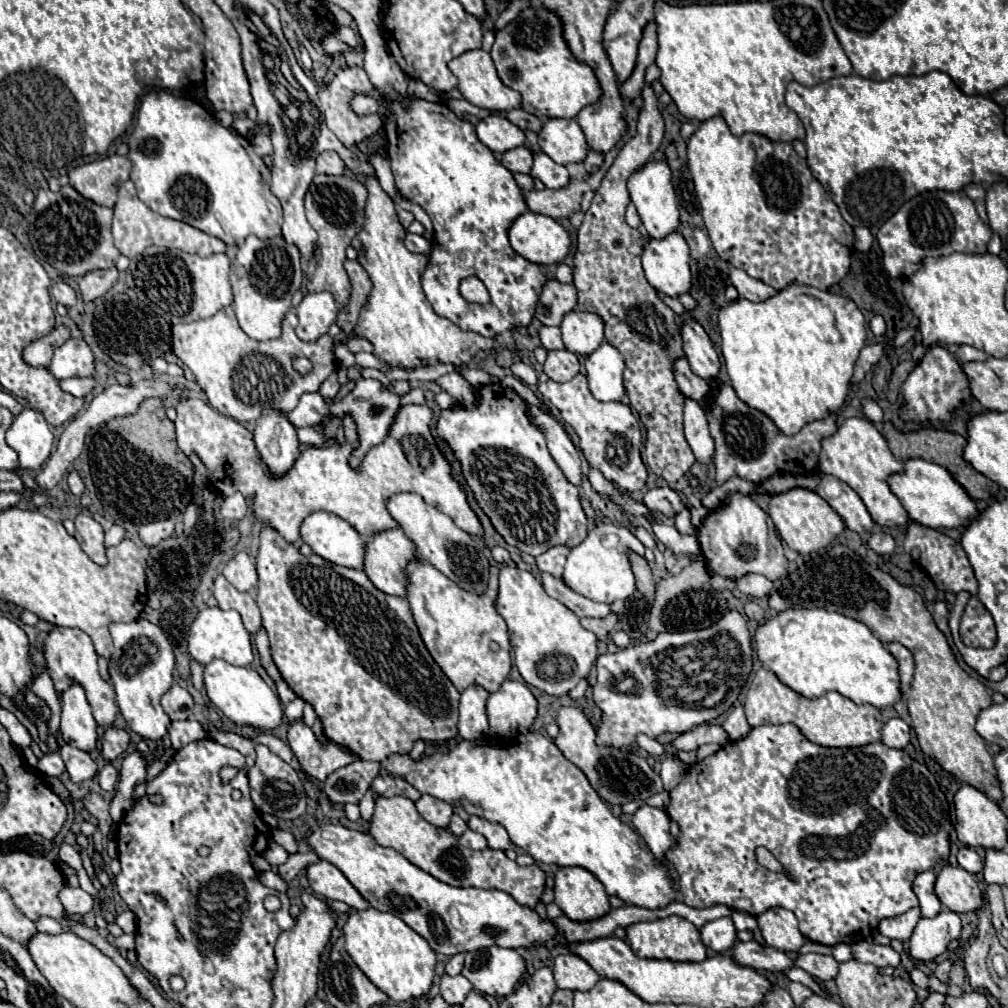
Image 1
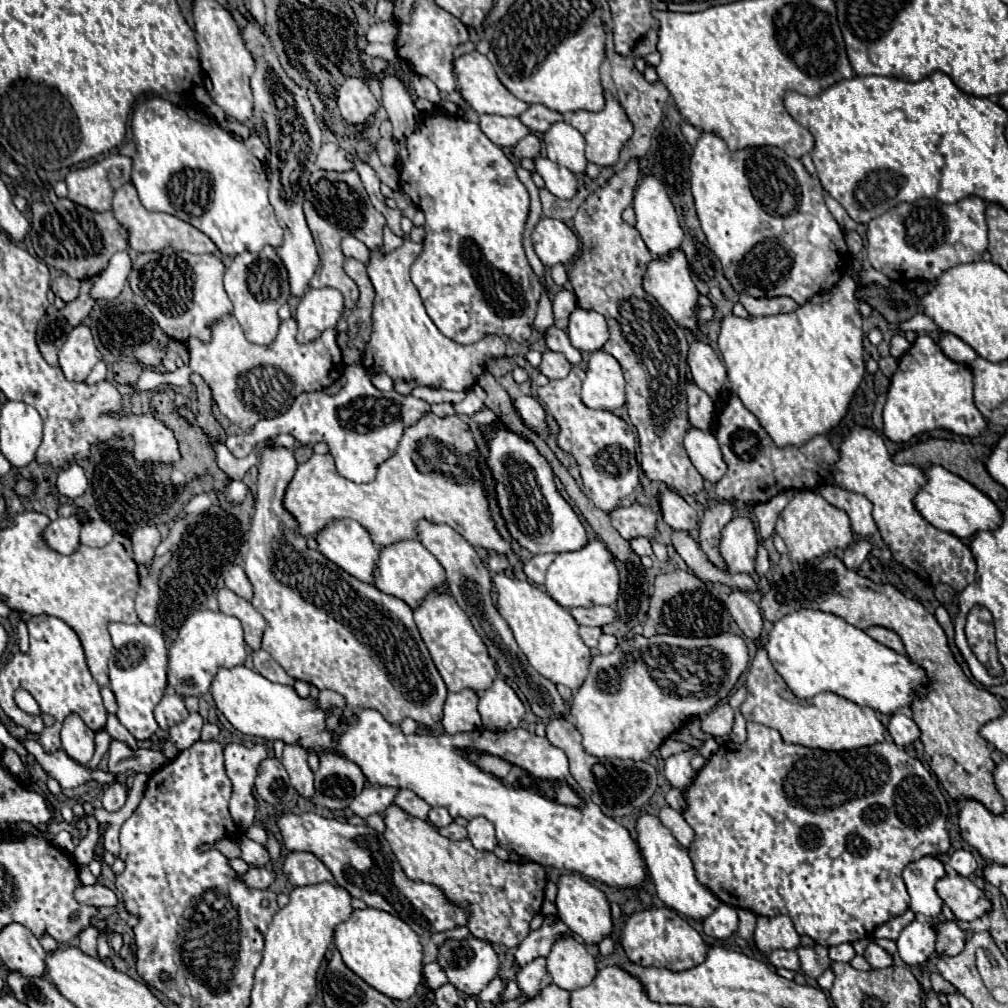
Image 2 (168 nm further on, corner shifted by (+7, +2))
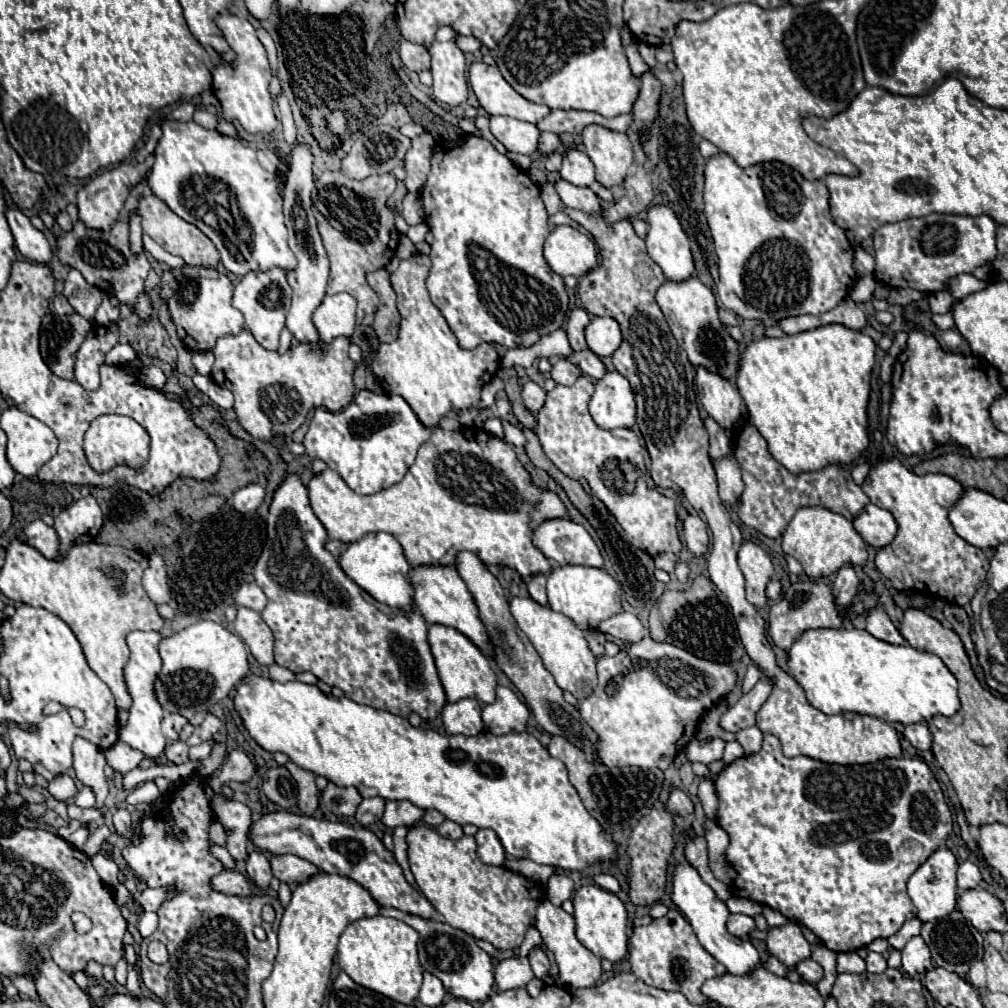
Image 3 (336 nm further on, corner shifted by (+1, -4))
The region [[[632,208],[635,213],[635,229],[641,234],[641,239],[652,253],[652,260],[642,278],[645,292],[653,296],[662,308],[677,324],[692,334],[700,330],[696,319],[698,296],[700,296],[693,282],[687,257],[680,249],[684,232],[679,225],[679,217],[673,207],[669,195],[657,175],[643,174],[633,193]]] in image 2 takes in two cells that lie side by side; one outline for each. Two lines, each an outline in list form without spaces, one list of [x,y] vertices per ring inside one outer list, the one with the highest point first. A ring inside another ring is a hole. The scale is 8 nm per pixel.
[[[643,174],[633,193],[632,208],[635,213],[635,229],[653,256],[667,259],[669,252],[680,248],[684,232],[679,225],[679,217],[669,195],[657,175]]]
[[[680,248],[669,252],[667,259],[653,256],[648,262],[647,269],[642,278],[642,286],[645,292],[653,296],[662,308],[671,316],[677,324],[692,334],[692,331],[700,330],[696,319],[698,296],[700,296],[693,282],[687,257]]]

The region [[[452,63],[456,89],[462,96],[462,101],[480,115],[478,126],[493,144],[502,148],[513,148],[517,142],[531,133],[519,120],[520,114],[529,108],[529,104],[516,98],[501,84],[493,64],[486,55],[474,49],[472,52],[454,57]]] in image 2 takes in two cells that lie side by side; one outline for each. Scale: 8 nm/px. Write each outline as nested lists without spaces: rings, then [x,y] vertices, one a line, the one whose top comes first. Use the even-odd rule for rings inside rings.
[[[474,49],[472,52],[462,54],[461,56],[454,57],[453,72],[456,80],[456,89],[462,96],[462,101],[477,114],[492,114],[506,117],[519,117],[522,112],[529,108],[529,104],[516,98],[511,94],[503,84],[501,84],[497,74],[487,58],[482,52]]]
[[[481,114],[478,126],[493,144],[502,148],[513,148],[517,142],[531,133],[519,117]]]

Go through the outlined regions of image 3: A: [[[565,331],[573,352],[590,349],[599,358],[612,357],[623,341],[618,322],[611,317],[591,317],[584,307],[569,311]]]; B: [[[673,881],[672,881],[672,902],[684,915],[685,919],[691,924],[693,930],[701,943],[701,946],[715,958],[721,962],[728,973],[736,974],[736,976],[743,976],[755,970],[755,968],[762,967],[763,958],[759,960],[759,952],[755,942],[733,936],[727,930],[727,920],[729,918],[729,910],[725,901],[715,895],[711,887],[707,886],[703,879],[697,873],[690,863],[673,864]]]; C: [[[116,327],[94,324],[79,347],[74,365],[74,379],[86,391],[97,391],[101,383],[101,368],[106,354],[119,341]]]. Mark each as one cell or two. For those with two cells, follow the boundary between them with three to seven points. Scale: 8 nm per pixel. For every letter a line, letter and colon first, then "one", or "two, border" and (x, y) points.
A: two, border (591, 317), (590, 322), (584, 329), (584, 337), (589, 348)
B: one
C: one

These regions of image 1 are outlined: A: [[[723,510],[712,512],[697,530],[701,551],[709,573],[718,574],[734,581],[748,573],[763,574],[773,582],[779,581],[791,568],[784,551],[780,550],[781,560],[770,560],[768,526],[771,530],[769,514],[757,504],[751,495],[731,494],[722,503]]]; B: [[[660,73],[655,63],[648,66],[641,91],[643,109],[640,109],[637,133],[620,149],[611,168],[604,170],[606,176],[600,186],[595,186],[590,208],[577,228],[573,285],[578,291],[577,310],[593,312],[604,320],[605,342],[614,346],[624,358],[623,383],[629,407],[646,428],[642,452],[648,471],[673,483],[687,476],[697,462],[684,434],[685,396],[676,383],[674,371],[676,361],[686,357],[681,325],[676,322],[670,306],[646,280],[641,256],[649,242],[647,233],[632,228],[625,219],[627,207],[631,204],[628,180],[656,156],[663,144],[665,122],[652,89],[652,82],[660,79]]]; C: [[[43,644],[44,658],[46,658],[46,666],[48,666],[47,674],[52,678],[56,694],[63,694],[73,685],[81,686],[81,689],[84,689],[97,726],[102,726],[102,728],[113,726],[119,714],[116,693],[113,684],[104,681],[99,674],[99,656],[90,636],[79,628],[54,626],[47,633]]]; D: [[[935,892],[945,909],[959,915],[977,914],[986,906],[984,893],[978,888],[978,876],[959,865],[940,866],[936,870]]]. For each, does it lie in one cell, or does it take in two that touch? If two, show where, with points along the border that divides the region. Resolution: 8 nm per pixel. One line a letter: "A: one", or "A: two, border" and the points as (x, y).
A: one
B: one
C: one
D: one

